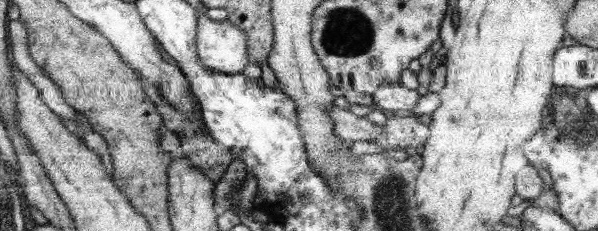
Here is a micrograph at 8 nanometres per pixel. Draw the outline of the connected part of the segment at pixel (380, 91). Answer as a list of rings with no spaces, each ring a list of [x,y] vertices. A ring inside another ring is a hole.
[[[399,83],[381,85],[372,93],[373,103],[384,111],[392,111],[396,116],[410,115],[410,111],[417,106],[420,94],[414,89],[402,86]]]

